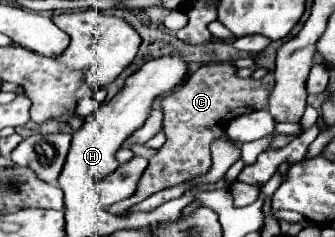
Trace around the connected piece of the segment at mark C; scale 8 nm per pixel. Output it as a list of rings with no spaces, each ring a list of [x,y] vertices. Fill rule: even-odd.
[[[207,63],[201,65],[195,73],[187,77],[183,85],[163,97],[163,133],[167,141],[163,147],[149,159],[149,167],[145,169],[141,181],[137,183],[137,191],[115,205],[109,207],[113,215],[127,213],[133,205],[141,203],[143,199],[151,197],[157,191],[167,187],[185,183],[209,171],[211,167],[211,143],[215,139],[225,139],[225,123],[233,117],[265,109],[267,97],[273,89],[273,75],[267,73],[263,79],[243,79],[237,75],[235,65],[231,63]]]

